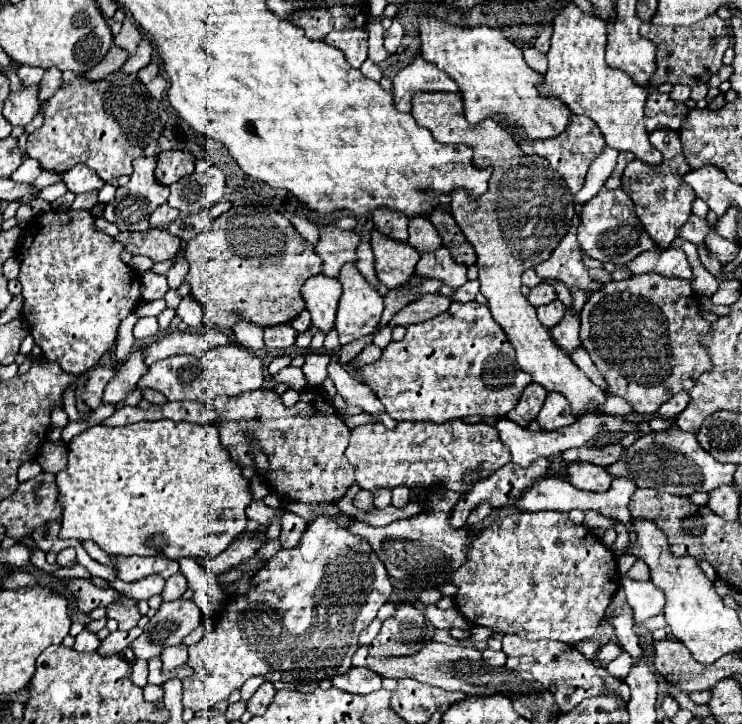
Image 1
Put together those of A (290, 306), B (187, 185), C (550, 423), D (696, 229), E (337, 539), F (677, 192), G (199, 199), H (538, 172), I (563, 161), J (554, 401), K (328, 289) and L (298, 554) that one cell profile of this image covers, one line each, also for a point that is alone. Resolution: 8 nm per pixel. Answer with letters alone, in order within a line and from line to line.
A
B G
C J
D
E L
F
H
I
K

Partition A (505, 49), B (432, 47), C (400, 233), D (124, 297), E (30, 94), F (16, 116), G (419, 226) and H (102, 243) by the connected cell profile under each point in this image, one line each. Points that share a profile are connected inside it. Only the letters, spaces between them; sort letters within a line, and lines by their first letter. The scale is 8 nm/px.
A B
C
D H
E F
G

